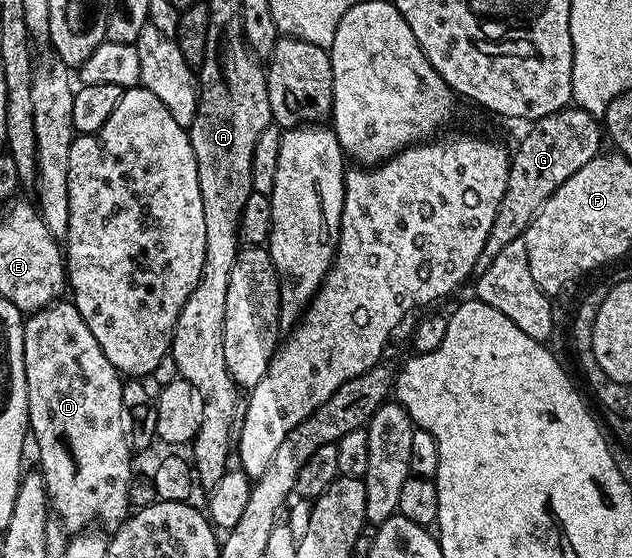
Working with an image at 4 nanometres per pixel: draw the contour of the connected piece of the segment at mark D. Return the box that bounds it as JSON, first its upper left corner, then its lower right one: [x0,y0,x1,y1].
[23,301,135,533]

